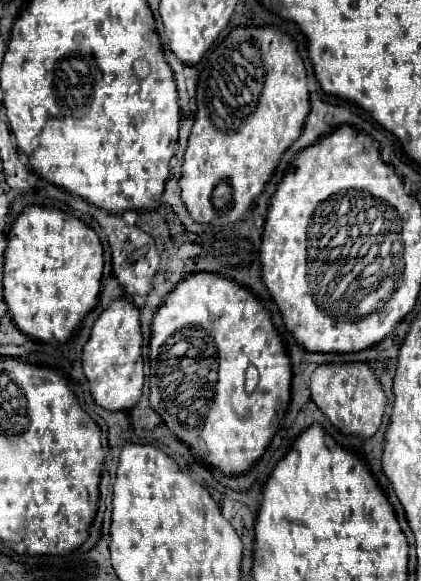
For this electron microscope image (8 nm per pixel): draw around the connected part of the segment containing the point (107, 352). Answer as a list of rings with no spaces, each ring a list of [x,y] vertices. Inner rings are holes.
[[[113,300],[99,316],[91,330],[91,338],[83,348],[83,372],[97,406],[109,412],[127,412],[137,406],[143,394],[143,358],[141,358],[141,326],[139,310],[127,300]]]

